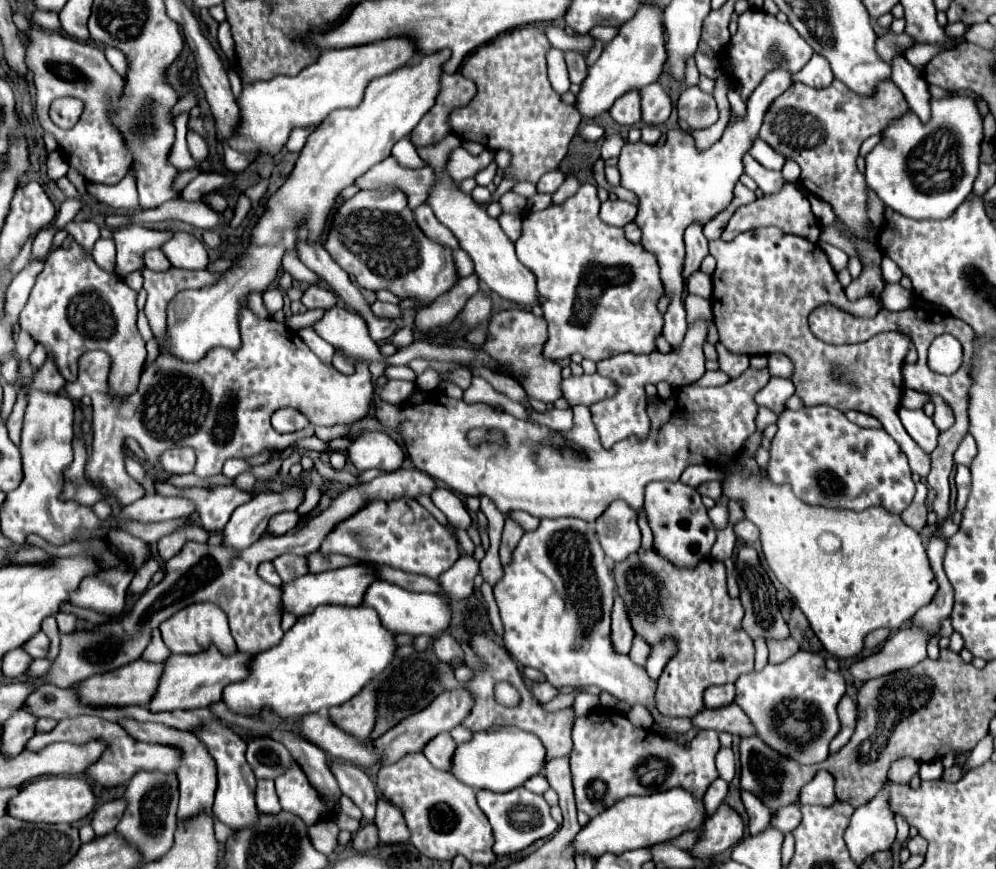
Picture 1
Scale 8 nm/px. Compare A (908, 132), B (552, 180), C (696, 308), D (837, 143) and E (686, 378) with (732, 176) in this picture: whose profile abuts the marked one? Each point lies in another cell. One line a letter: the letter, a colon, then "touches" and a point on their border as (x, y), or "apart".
A: apart
B: apart
C: touches (685, 313)
D: touches (768, 107)
E: touches (683, 337)

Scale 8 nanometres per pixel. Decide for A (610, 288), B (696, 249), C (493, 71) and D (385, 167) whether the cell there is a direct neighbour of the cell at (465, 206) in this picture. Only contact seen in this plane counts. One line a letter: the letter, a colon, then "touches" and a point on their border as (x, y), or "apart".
A: touches (530, 270)
B: apart
C: touches (457, 136)
D: touches (437, 179)

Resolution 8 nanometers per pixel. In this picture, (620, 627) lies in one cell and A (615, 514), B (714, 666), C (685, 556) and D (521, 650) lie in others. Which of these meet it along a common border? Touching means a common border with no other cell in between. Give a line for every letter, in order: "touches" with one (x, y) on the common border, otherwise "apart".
A: apart
B: touches (626, 609)
C: apart
D: touches (610, 627)

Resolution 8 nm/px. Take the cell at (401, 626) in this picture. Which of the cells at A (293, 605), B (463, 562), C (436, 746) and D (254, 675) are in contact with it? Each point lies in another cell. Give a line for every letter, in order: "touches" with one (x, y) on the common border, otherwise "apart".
A: touches (365, 590)
B: touches (444, 596)
C: apart
D: touches (378, 618)

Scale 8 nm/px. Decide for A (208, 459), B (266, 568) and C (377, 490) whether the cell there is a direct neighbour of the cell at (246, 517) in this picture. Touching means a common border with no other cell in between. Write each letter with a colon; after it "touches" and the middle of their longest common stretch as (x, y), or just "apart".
A: apart
B: apart
C: touches (243, 548)

